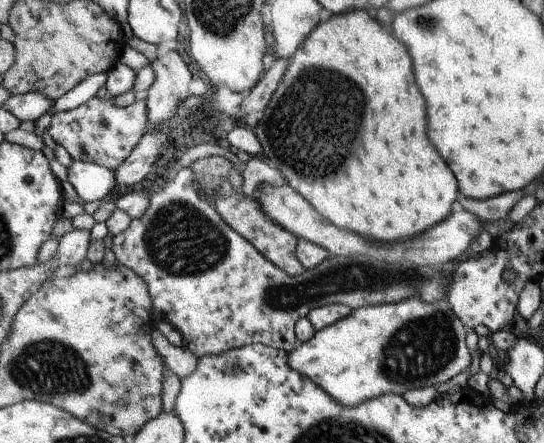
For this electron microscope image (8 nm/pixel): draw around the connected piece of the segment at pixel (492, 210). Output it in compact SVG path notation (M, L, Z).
M522 190L506 192L485 200L472 199L466 196L459 197L464 210L477 215L480 221L496 221L506 219L509 211L522 198Z

